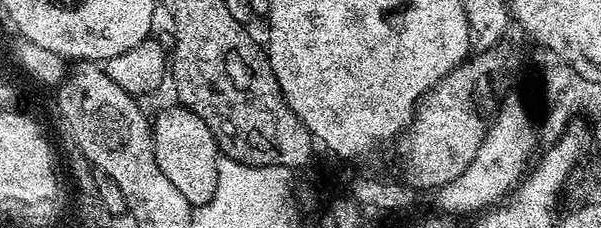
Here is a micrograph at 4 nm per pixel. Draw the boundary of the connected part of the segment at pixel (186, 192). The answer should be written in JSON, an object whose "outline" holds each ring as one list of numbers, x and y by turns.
{"outline":[[173,105,160,111,151,120,152,148,158,161,158,169,166,173,166,177,186,197,193,208,200,207,214,197,214,189,218,185,218,148,214,141,214,133,190,109]]}

